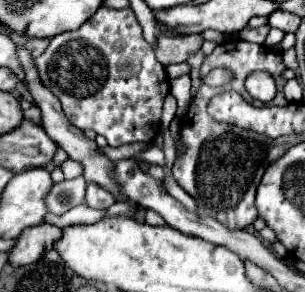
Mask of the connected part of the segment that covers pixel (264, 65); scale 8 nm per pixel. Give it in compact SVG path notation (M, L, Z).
M228 39L228 41L224 41L224 43L220 43L220 45L216 45L216 49L214 49L214 53L212 55L208 55L206 59L204 59L204 63L202 63L202 75L208 75L212 69L216 69L216 67L222 67L222 69L228 69L230 73L232 73L232 86L234 90L240 95L242 95L246 101L250 102L255 107L263 107L264 103L258 101L256 99L251 99L250 95L247 93L244 82L246 79L246 75L248 73L252 73L252 71L270 71L272 75L274 75L274 79L276 79L276 85L278 85L278 93L276 93L276 97L270 102L267 103L269 106L286 106L289 102L282 93L282 89L284 89L284 85L286 85L286 79L282 77L282 73L284 73L284 69L286 69L286 65L284 65L284 61L282 61L282 53L280 51L276 51L276 49L268 49L268 47L264 47L264 45L252 45L252 43L248 43L248 41L242 41L242 39Z

